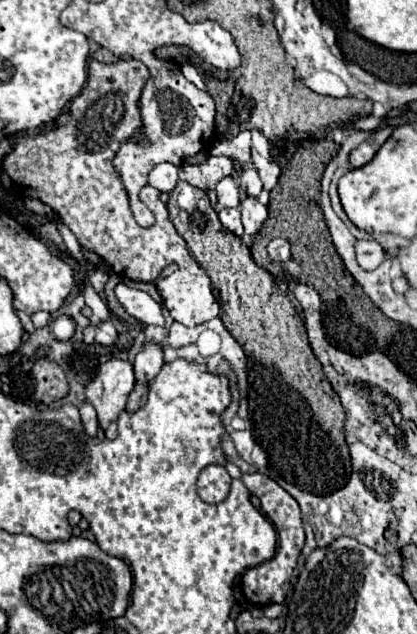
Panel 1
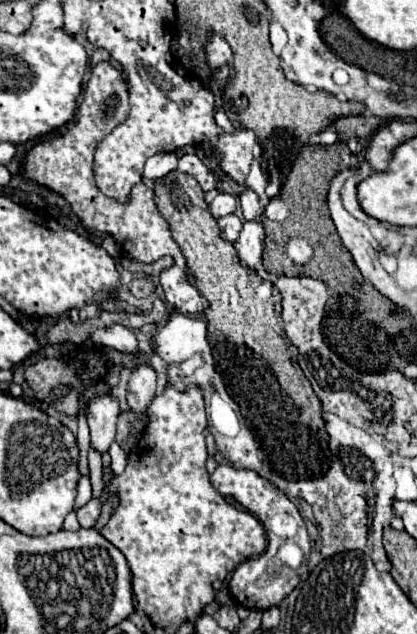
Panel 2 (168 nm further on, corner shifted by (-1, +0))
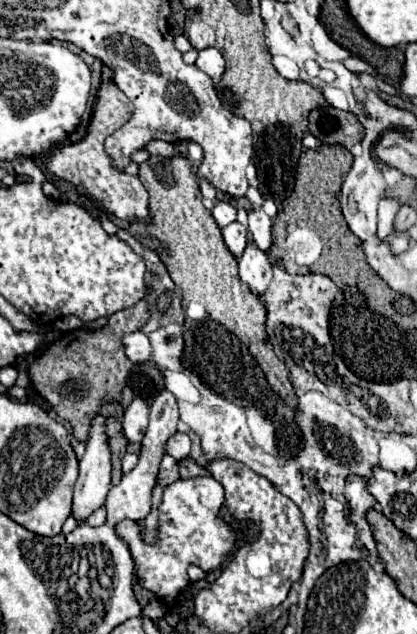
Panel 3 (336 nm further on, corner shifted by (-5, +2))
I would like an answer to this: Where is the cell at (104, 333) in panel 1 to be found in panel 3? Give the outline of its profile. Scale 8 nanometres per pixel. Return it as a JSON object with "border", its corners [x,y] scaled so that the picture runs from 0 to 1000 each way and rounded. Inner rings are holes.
{"border":[[[321,522],[321,525],[302,525],[293,532],[297,550],[302,550],[302,563],[317,573],[345,573],[360,566],[360,538],[341,522]]]}

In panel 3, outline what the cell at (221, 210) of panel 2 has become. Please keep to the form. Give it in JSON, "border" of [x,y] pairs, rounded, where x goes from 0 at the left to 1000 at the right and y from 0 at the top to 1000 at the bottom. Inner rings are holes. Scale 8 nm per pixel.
{"border":[[[523,317],[518,326],[508,330],[508,339],[528,358],[542,358],[547,352],[566,349],[566,326],[547,317]]]}

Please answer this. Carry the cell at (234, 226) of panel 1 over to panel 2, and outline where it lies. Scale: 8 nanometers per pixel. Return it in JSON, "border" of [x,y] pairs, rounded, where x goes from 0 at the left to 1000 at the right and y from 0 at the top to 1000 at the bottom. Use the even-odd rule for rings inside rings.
{"border":[[[542,339],[542,342],[528,342],[523,345],[523,358],[528,358],[532,377],[542,377],[552,383],[566,383],[571,368],[580,361],[580,349],[566,339]]]}

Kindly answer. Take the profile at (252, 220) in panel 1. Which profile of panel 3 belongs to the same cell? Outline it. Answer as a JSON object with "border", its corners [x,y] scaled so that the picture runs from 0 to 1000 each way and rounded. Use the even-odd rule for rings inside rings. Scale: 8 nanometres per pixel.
{"border":[[[600,380],[585,399],[571,405],[571,421],[580,446],[590,446],[614,465],[628,465],[643,456],[652,440],[652,418],[643,402],[609,380]]]}

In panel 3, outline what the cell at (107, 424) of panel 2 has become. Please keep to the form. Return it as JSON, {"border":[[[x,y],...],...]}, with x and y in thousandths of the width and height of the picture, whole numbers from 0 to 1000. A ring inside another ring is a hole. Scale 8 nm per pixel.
{"border":[[[235,651],[225,661],[221,661],[221,674],[216,674],[216,689],[206,696],[206,715],[201,721],[192,724],[192,752],[182,759],[182,768],[177,768],[177,800],[173,800],[173,812],[187,819],[187,822],[206,822],[206,815],[230,806],[240,797],[249,797],[254,790],[254,781],[269,768],[264,762],[264,743],[269,743],[269,711],[264,711],[264,702],[259,702],[259,686],[254,686],[254,658],[245,651]]]}

